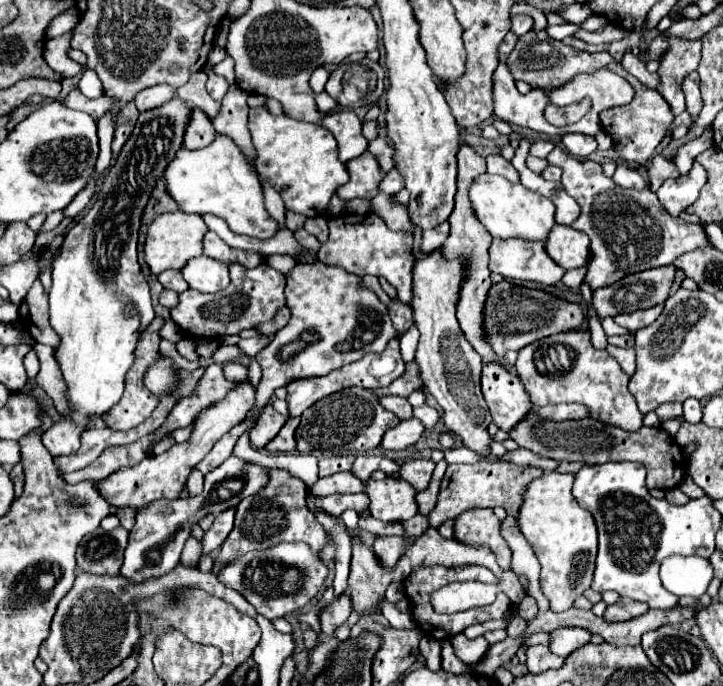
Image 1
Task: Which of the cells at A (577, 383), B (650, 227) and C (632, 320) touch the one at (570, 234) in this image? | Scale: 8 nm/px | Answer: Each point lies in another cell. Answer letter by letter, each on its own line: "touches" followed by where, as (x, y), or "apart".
A: apart
B: touches (589, 241)
C: apart

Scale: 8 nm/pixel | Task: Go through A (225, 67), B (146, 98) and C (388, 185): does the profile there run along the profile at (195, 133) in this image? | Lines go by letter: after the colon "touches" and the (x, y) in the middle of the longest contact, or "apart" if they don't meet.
A: apart
B: apart
C: apart

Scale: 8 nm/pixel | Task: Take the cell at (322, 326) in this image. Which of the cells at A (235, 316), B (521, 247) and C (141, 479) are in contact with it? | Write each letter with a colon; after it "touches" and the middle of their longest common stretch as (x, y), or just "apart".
A: touches (284, 290)
B: apart
C: touches (254, 397)

